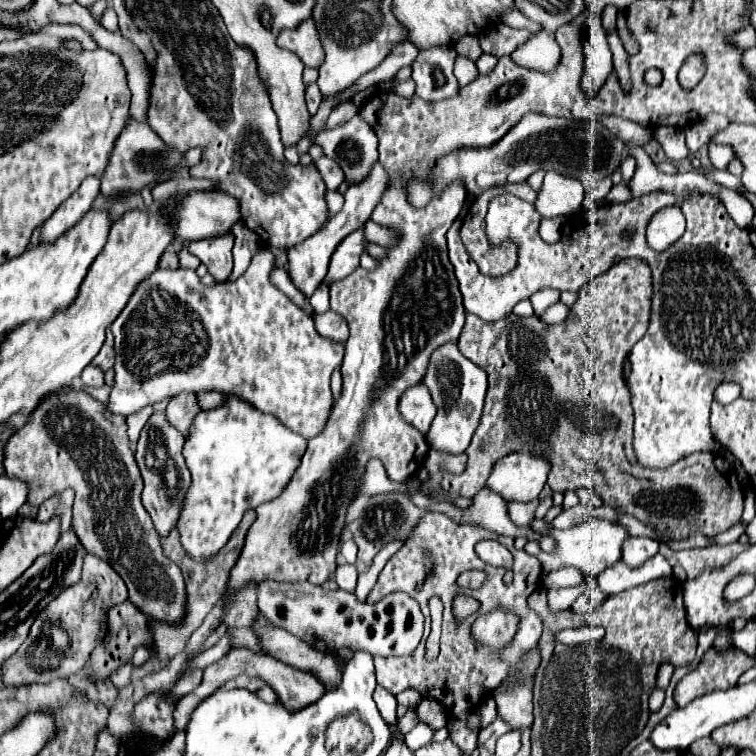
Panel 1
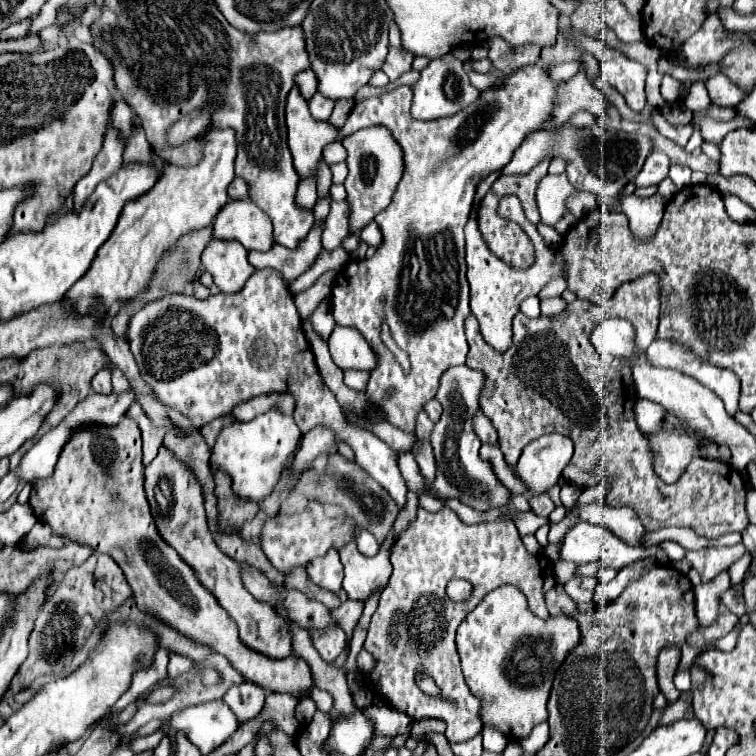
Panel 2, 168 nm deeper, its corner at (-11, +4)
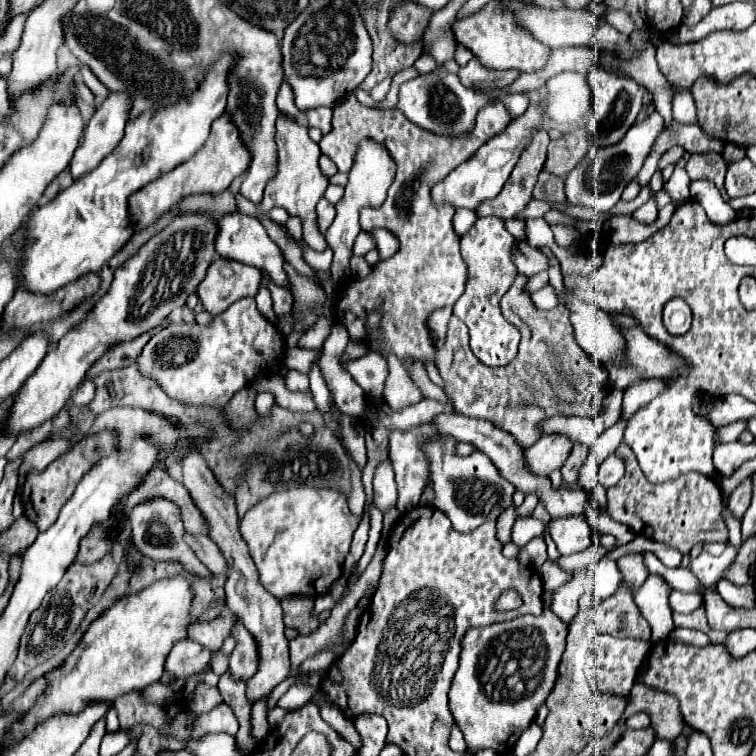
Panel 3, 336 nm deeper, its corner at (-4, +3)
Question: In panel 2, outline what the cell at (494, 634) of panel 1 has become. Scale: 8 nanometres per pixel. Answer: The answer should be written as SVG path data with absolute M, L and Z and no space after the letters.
M500 586L490 592L456 632L464 680L472 694L480 698L482 726L496 728L508 740L526 738L534 726L548 718L546 702L554 674L578 642L580 630L576 618L536 618L528 610L524 594L514 586Z

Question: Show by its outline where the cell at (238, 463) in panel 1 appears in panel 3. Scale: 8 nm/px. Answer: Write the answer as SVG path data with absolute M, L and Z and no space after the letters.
M261 392L255 400L255 408L263 419L271 417L271 409L275 407L275 395L269 392Z

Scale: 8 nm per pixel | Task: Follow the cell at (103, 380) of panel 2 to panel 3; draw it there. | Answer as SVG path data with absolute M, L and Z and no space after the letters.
M85 379L77 393L71 397L71 405L81 405L81 407L87 407L95 397L95 381L93 379Z

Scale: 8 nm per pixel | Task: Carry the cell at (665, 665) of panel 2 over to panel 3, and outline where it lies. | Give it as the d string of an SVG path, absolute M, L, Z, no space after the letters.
M635 681L631 689L631 701L625 711L625 719L637 711L647 711L651 715L651 725L655 727L657 737L665 739L675 739L681 733L683 719L679 711L679 701L675 695L663 693L663 691L653 691Z

